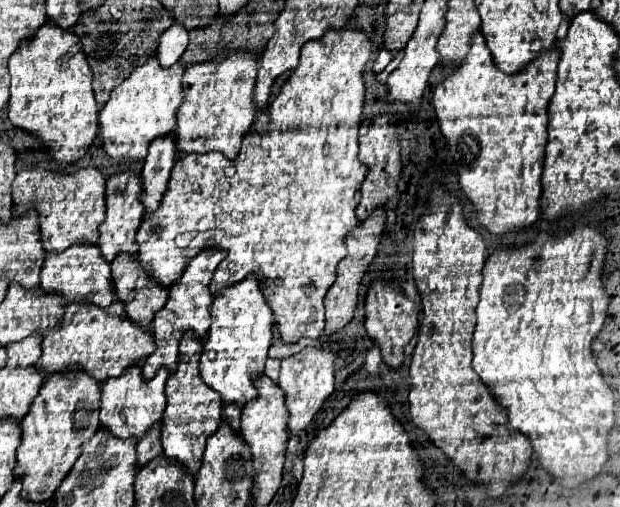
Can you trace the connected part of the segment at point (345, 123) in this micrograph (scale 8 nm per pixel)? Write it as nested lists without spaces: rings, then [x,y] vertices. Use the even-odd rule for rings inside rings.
[[[349,26],[327,32],[321,40],[307,42],[301,48],[301,60],[293,76],[285,82],[273,104],[269,104],[267,114],[259,114],[253,126],[259,128],[261,136],[257,150],[241,150],[235,160],[217,152],[179,156],[159,210],[149,214],[137,232],[137,260],[159,286],[171,288],[177,284],[189,260],[199,252],[221,248],[227,256],[213,274],[211,296],[253,274],[261,284],[283,342],[291,344],[323,334],[323,298],[335,282],[337,264],[347,256],[343,240],[359,222],[355,210],[359,206],[359,188],[367,176],[365,164],[357,158],[357,136],[365,96],[363,68],[371,50],[373,44],[367,34]]]

